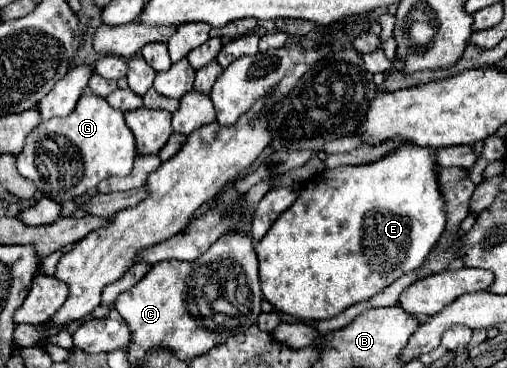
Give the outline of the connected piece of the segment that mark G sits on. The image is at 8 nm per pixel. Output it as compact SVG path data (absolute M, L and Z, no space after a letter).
M84 93L68 117L42 121L26 137L22 153L16 155L16 167L20 175L34 181L34 185L46 197L56 203L64 203L82 197L90 189L96 189L106 177L128 175L136 155L136 141L124 121L124 113L110 107L104 97Z

